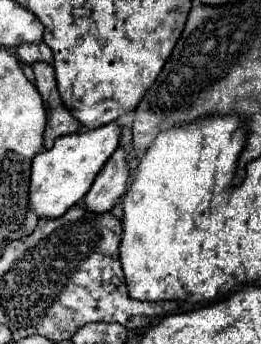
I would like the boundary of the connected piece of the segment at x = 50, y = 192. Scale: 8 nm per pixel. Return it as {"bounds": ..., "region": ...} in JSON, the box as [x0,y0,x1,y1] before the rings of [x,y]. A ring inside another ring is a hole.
{"bounds":[29,122,119,218],"region":[[[111,122],[95,130],[85,130],[55,140],[51,150],[43,150],[33,158],[31,164],[31,186],[29,186],[29,210],[39,218],[61,218],[71,206],[83,200],[89,192],[95,176],[119,146],[119,124]]]}

